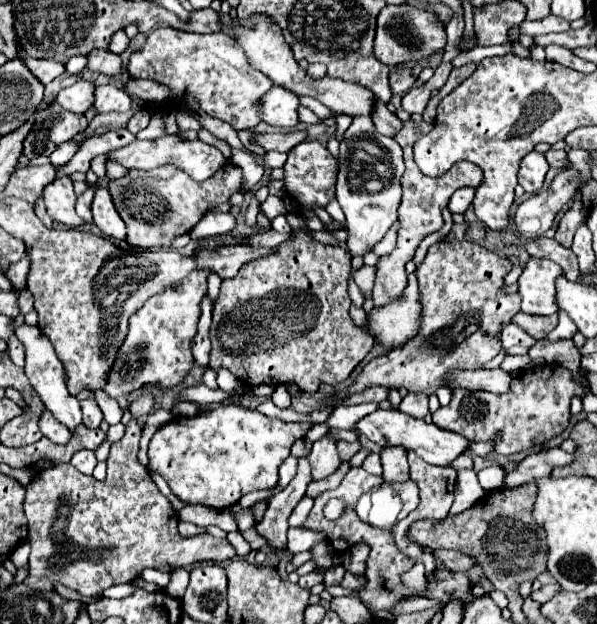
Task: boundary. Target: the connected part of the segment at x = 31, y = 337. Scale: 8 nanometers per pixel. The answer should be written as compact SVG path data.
M26 324L16 330L16 336L20 338L20 342L26 348L26 366L24 366L24 372L26 372L28 380L32 382L34 390L38 392L40 400L44 402L46 410L52 412L54 418L58 418L58 422L62 422L68 430L76 432L76 428L82 424L80 402L74 396L70 396L70 392L66 388L66 382L64 382L64 366L56 358L54 348L50 346L50 340L38 330L38 326L26 326Z

